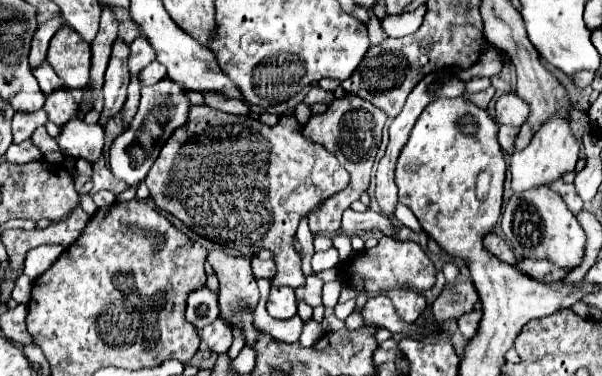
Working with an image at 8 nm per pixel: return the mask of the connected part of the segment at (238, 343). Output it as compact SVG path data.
M234 327L232 329L232 335L233 335L233 342L228 351L228 355L233 360L234 358L236 358L236 356L238 356L240 350L244 347L245 341L244 341L242 331L237 327Z

